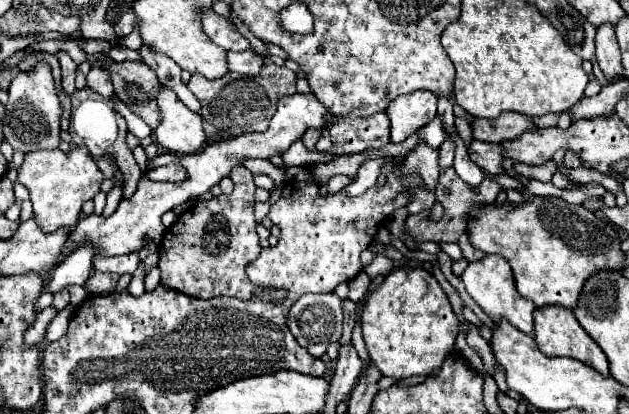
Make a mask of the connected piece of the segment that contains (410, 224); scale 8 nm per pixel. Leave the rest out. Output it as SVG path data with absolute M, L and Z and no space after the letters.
M447 167L441 175L439 175L439 183L437 183L437 189L435 189L435 195L437 195L437 201L443 205L445 213L443 213L443 219L433 223L429 221L429 211L423 211L419 215L413 215L413 217L407 217L405 219L405 231L417 241L417 243L423 243L423 241L435 241L435 243L443 243L443 241L449 241L449 243L457 243L457 239L461 237L461 233L465 233L467 225L471 223L471 217L469 213L477 207L483 207L483 205L493 205L497 195L501 193L501 185L493 179L493 177L485 177L483 183L479 187L469 187L467 183L463 183L463 179L459 179L459 175L455 175L455 169L453 167Z

